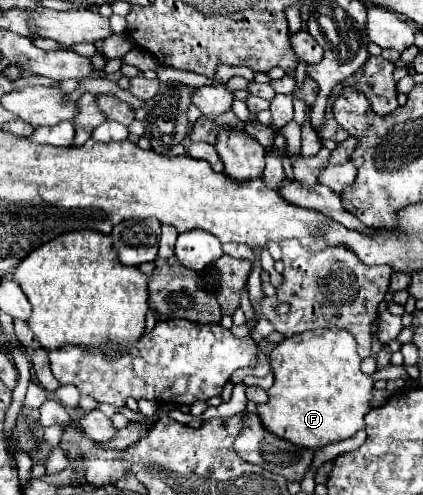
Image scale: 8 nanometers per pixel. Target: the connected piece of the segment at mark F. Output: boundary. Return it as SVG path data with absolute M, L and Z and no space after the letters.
M321 329L321 331L303 331L301 335L293 335L275 345L269 353L271 369L275 375L273 387L267 391L269 401L257 405L257 415L261 425L297 447L305 449L321 449L329 443L343 441L353 437L359 429L365 427L365 413L369 411L369 397L373 391L373 379L361 373L361 357L355 351L355 339L349 331L337 329Z

